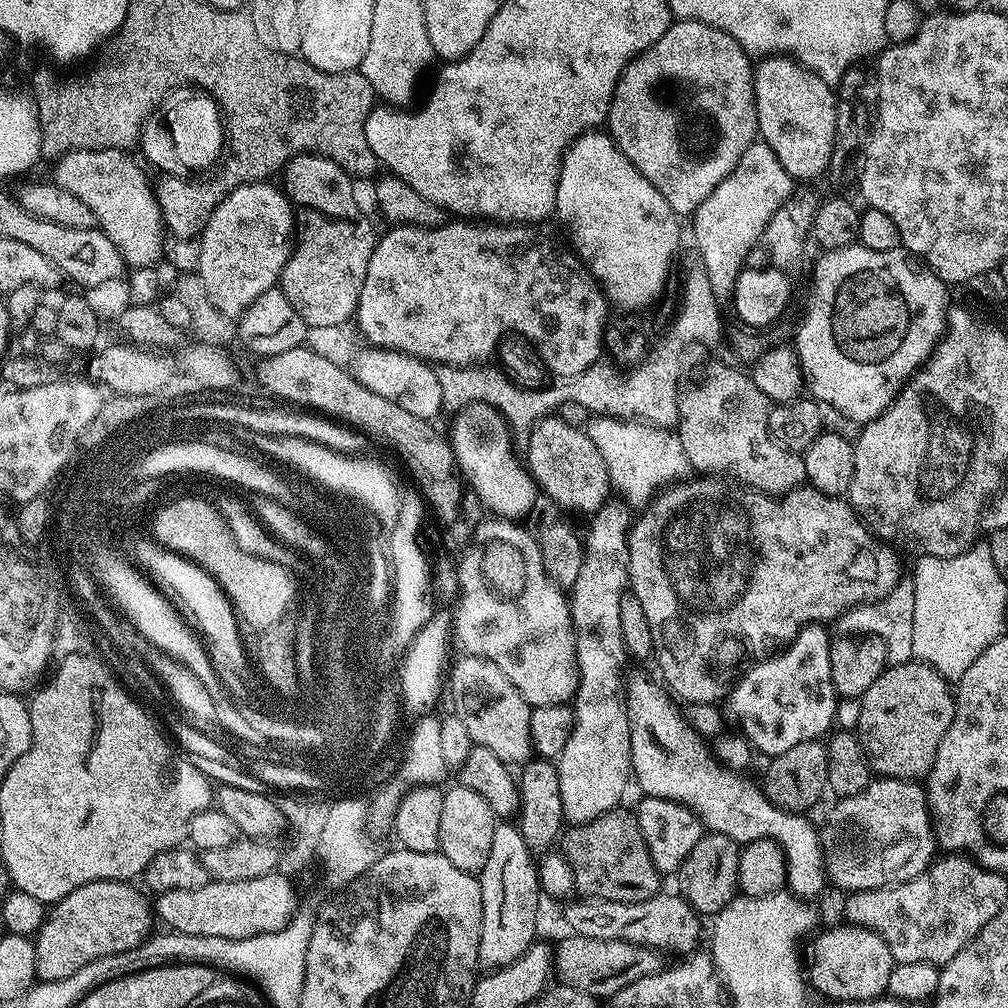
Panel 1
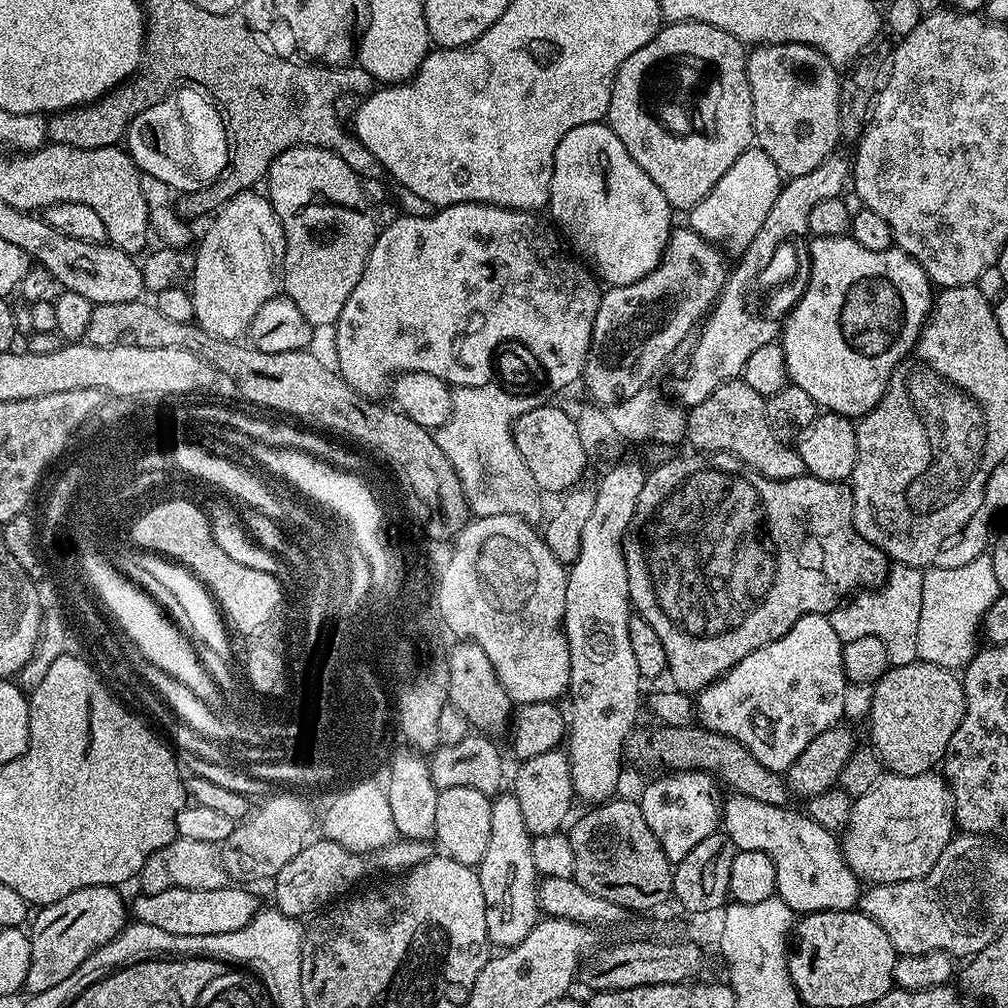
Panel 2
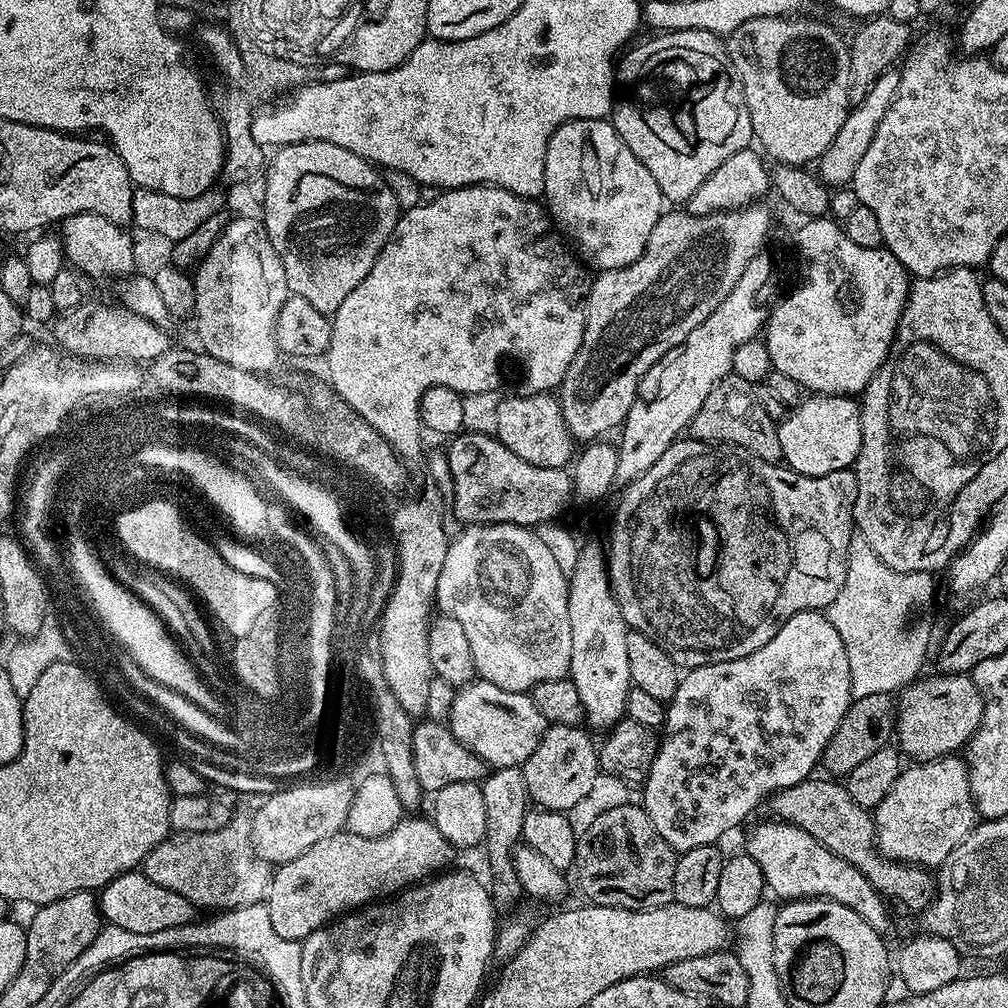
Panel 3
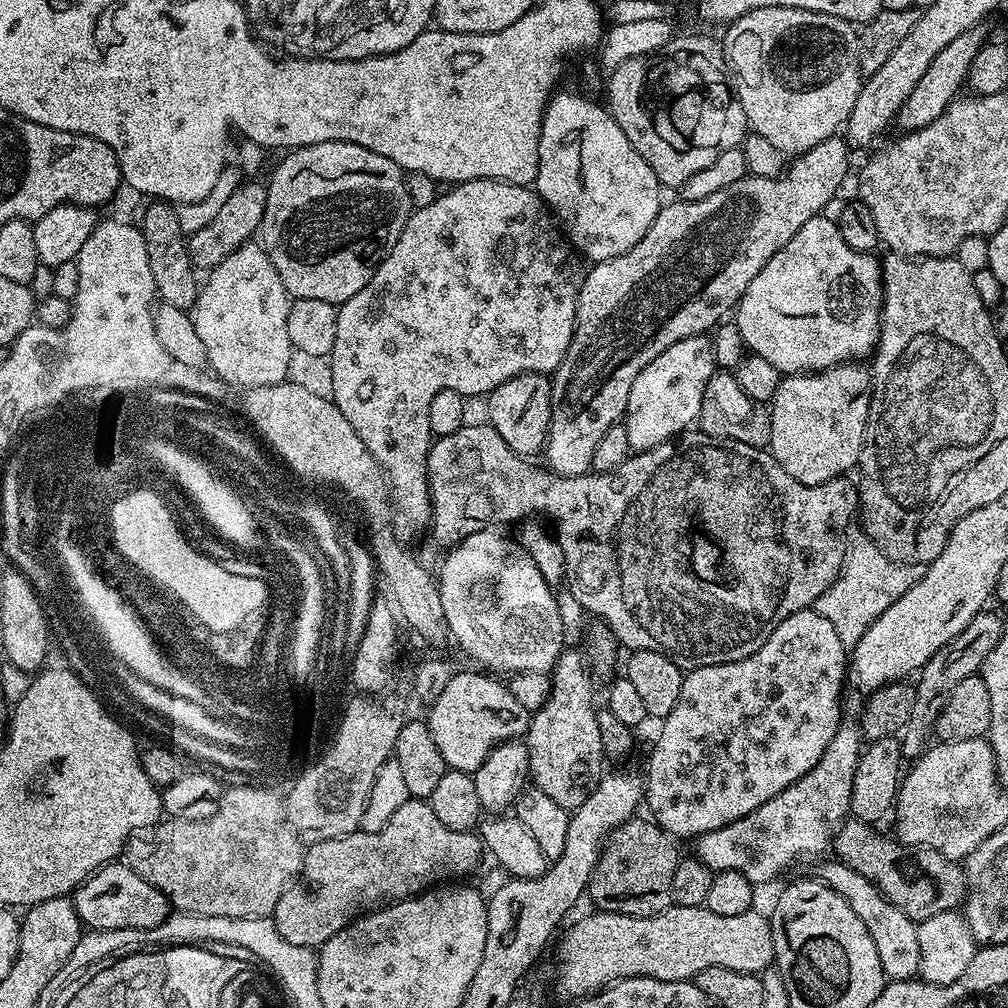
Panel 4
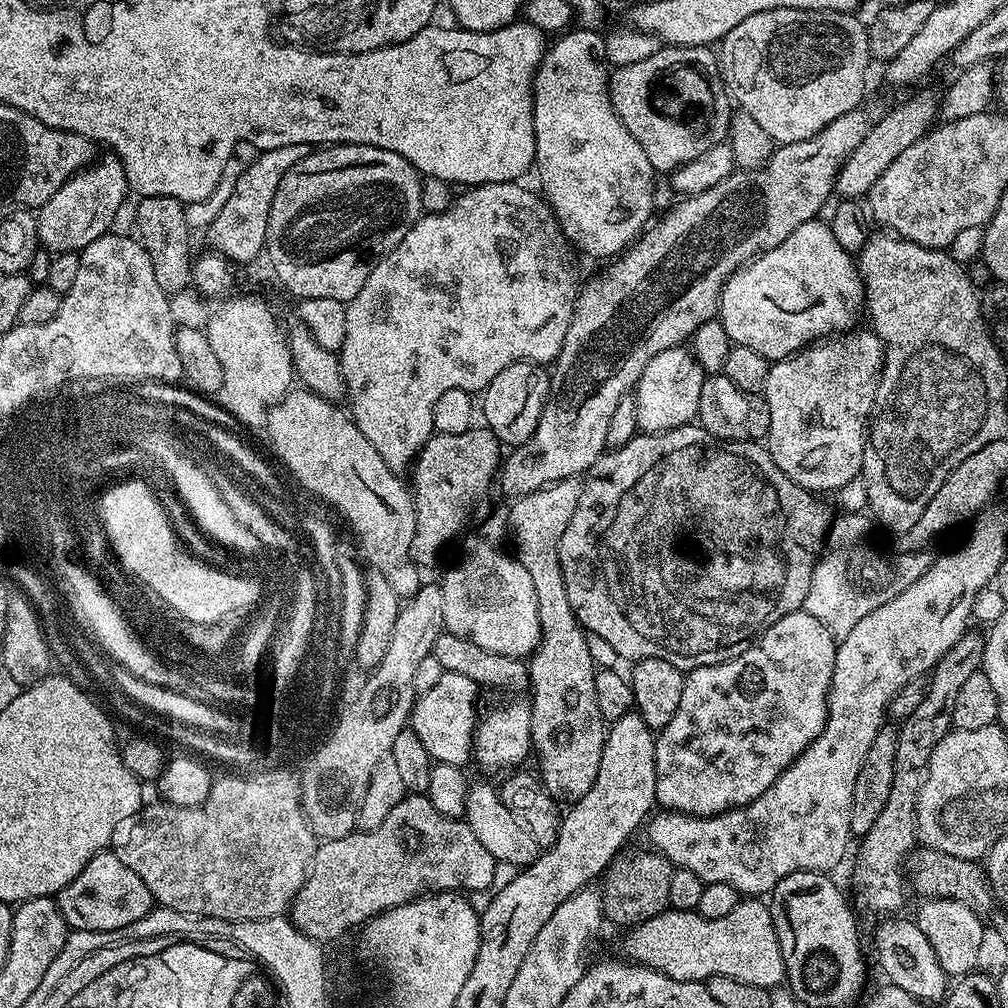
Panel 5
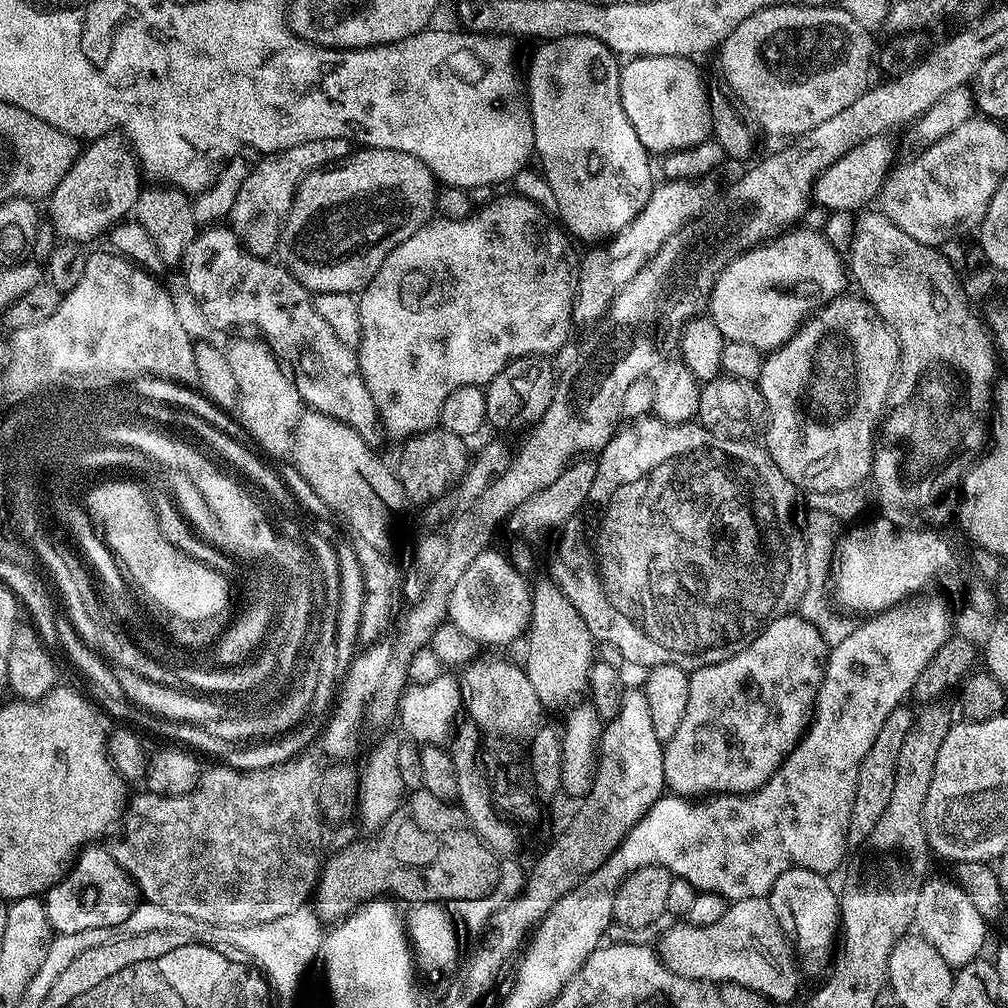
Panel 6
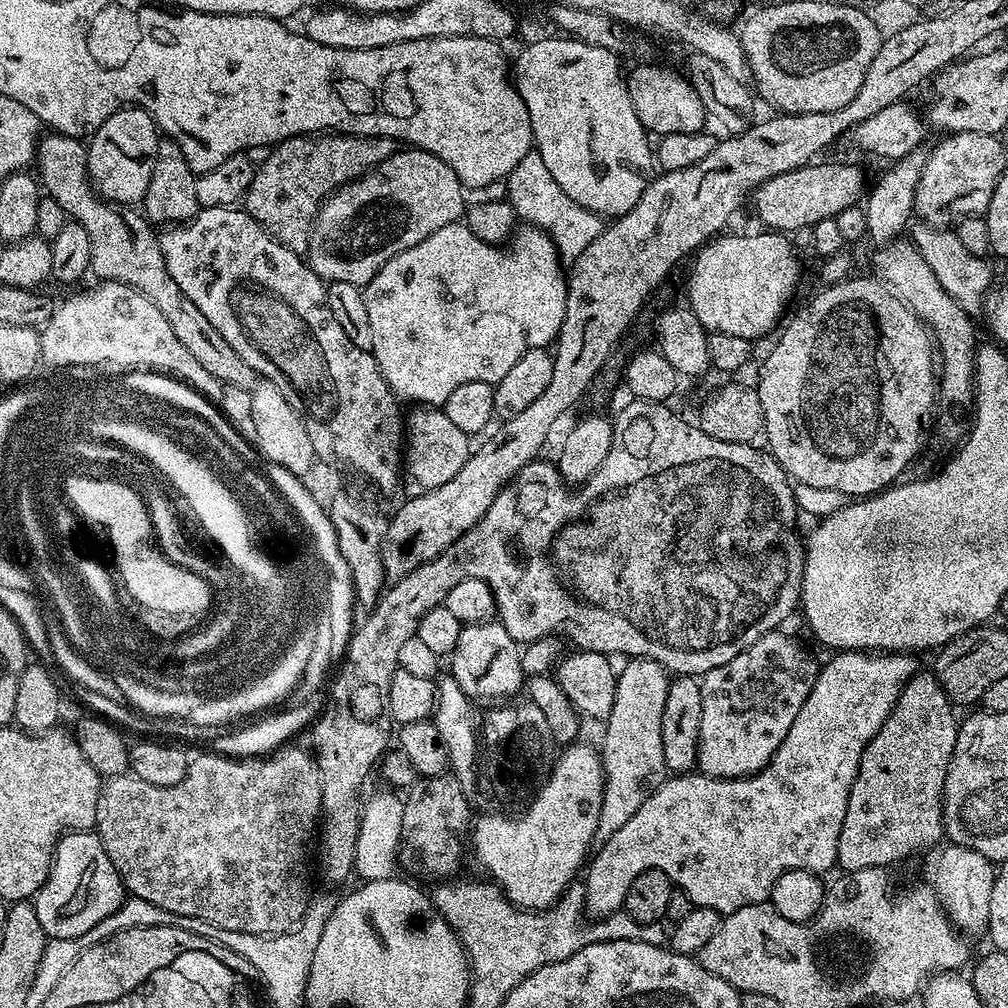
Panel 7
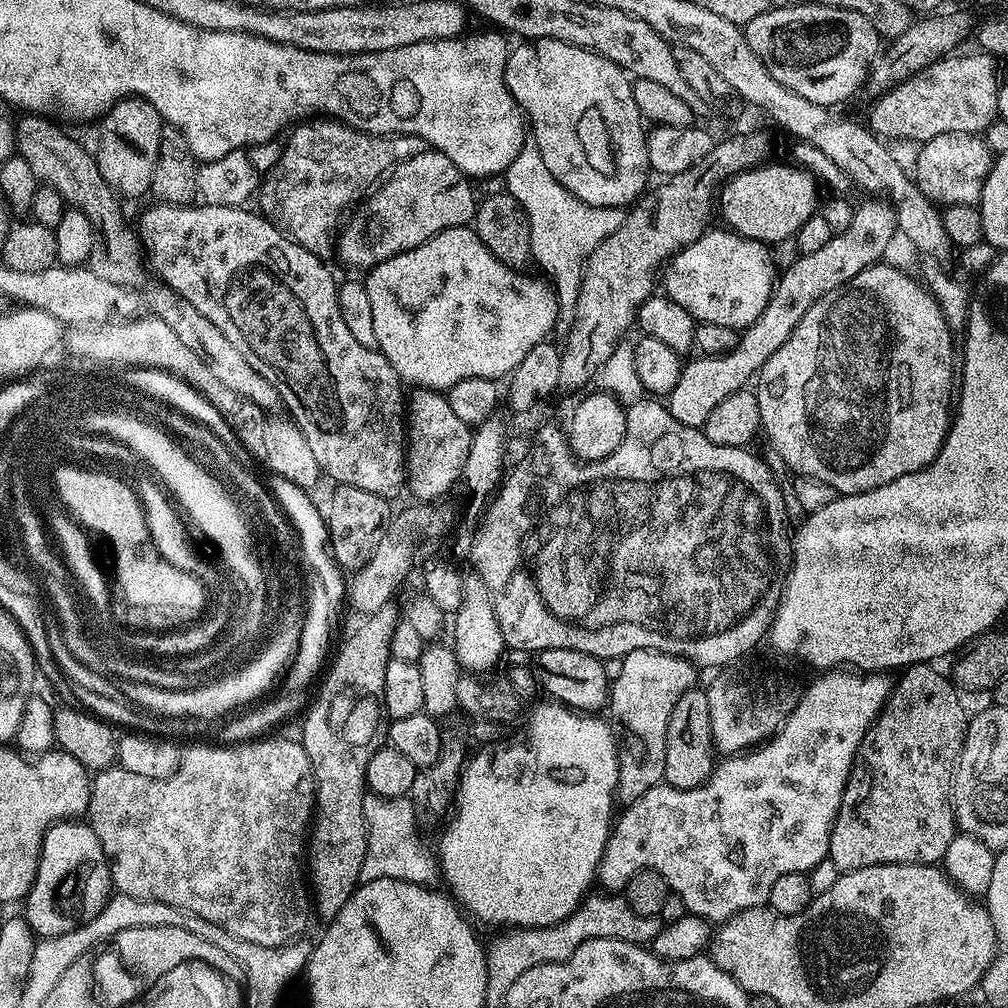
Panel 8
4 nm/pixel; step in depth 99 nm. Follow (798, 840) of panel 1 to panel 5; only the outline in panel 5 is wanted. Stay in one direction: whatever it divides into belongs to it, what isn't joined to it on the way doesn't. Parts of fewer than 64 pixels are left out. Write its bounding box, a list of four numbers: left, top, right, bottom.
[876,918,949,1002]

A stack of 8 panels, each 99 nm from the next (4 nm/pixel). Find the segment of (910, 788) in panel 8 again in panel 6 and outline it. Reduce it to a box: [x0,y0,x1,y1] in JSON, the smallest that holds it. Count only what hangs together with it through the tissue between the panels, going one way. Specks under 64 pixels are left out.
[848,706,914,850]

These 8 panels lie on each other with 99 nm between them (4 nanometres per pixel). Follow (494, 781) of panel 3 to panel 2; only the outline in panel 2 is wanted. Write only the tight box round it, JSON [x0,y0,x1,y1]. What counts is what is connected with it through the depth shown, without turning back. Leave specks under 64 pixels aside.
[478,791,541,949]

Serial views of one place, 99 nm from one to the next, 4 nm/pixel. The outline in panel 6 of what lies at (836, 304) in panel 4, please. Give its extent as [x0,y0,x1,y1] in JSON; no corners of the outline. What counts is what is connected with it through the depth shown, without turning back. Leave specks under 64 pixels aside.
[706,226,846,354]

